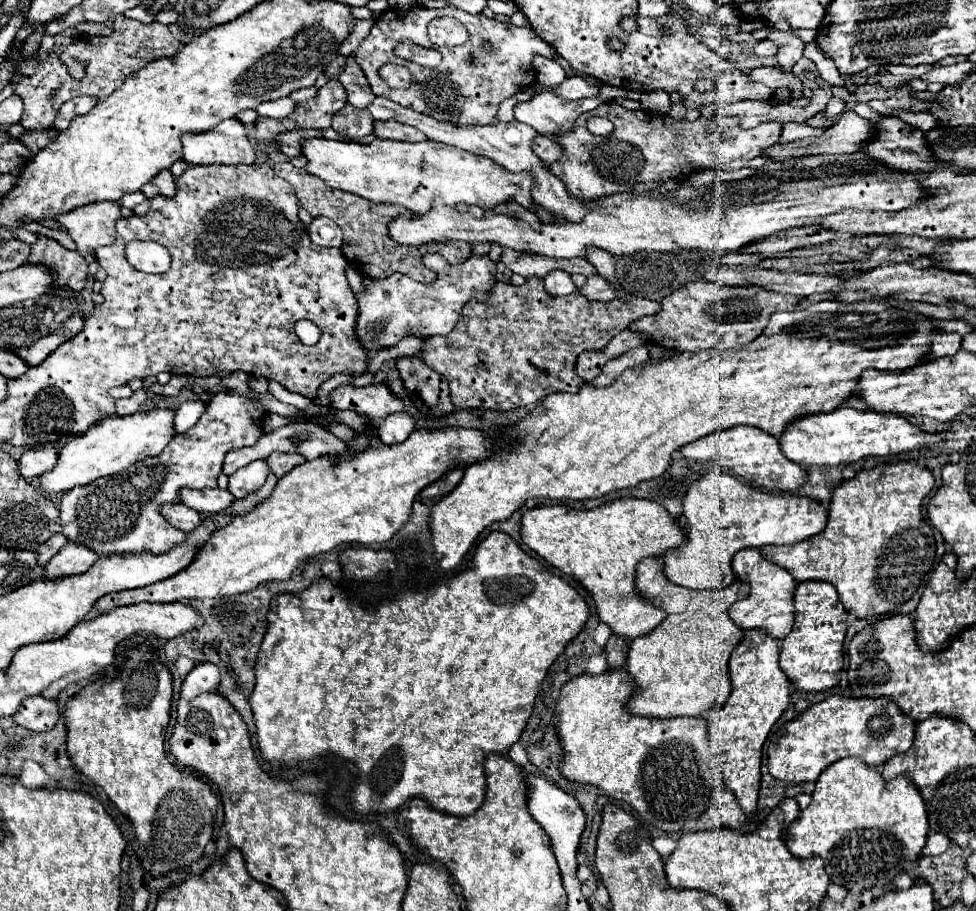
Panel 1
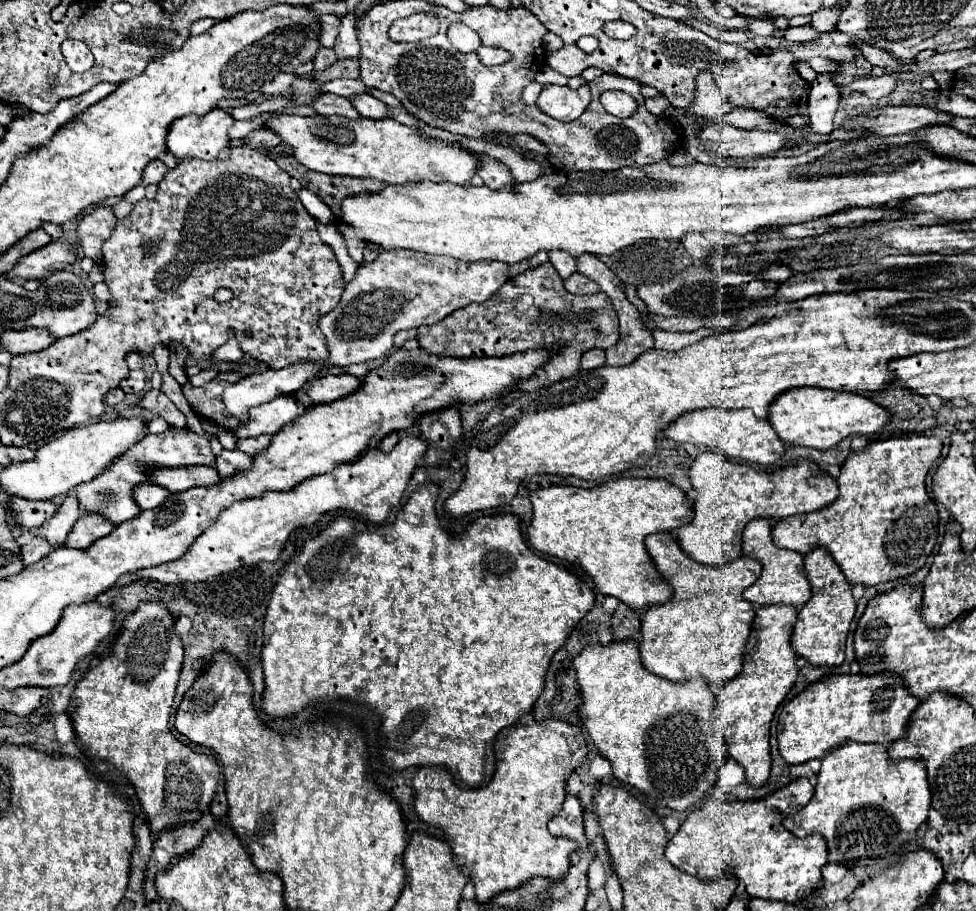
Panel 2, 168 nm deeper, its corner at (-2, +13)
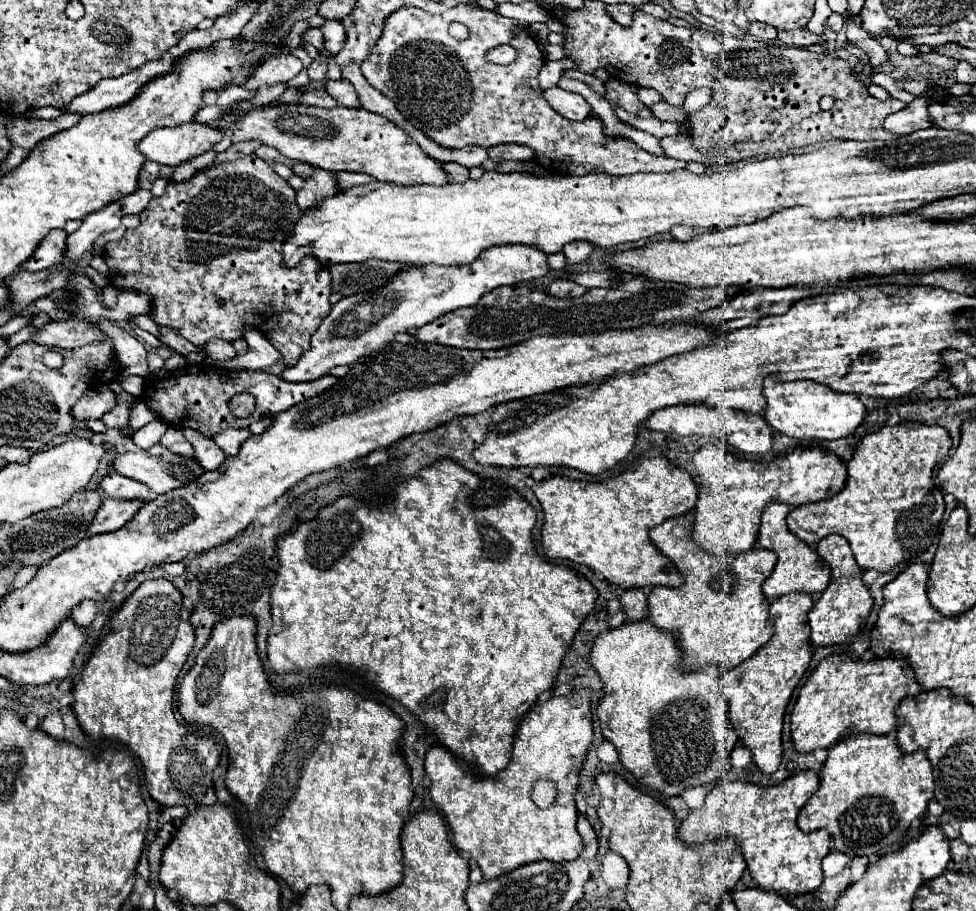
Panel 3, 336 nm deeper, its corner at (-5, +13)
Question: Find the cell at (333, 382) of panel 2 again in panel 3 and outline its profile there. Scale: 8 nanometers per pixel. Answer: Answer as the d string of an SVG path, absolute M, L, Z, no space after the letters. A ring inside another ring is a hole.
M187 364L185 368L179 368L175 372L165 374L163 378L149 378L145 384L145 390L141 396L133 396L129 392L125 392L121 388L121 378L111 380L107 386L111 388L111 392L117 398L117 404L113 410L105 412L101 416L101 422L105 422L105 426L109 428L127 428L129 426L129 410L135 402L145 402L145 406L155 412L155 416L159 420L163 420L169 426L175 426L179 430L183 428L193 428L199 430L201 434L205 434L207 438L213 438L215 434L219 434L225 428L247 428L251 422L257 422L265 416L273 416L277 412L283 412L287 408L291 408L293 404L299 404L307 398L313 398L315 394L321 394L323 390L331 388L335 384L335 376L323 376L319 378L319 382L283 382L279 376L267 374L263 370L223 370L211 364ZM239 392L251 392L257 400L257 410L249 416L249 418L235 418L229 412L227 402L239 394Z

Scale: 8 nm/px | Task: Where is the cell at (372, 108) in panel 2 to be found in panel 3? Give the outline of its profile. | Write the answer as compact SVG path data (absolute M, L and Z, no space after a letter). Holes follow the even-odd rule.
M327 80L327 94L331 94L331 98L335 98L339 106L347 106L347 108L361 106L355 88L347 80Z

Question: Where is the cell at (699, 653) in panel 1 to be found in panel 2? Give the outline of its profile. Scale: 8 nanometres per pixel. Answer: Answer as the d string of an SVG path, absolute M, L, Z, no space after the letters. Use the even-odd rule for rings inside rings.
M670 532L652 534L646 538L646 550L656 564L656 570L664 576L664 580L672 586L674 596L670 602L662 606L652 606L642 614L642 638L640 638L640 658L644 668L652 674L662 676L670 682L684 682L692 678L706 678L708 684L724 686L730 678L738 676L742 670L742 654L750 634L750 626L754 620L754 608L742 598L744 588L752 586L762 572L760 562L740 556L732 564L726 566L704 566L690 560L678 546L676 538Z

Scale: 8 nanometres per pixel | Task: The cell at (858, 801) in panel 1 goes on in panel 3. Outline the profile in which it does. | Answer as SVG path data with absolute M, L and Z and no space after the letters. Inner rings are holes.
M851 734L839 744L829 748L825 766L819 772L821 786L801 808L797 824L803 832L813 832L827 828L833 836L835 850L847 856L867 856L867 854L885 854L887 850L901 844L909 824L923 816L929 800L933 798L933 774L927 754L915 752L907 754L897 746L893 736L885 734Z

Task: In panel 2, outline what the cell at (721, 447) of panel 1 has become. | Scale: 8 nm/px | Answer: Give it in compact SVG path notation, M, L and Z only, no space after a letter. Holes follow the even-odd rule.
M706 408L694 410L678 418L664 434L676 442L690 442L696 446L706 446L712 450L722 452L728 458L740 462L752 462L758 466L772 466L782 460L786 454L786 444L780 440L776 430L768 420L760 420L752 414L752 410L720 410L720 408Z

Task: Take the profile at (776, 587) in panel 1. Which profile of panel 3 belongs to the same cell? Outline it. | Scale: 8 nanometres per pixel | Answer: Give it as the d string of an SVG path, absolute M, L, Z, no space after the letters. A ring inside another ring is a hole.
M773 502L773 504L767 504L765 510L763 510L763 516L761 516L761 528L759 528L759 536L757 536L757 544L761 548L767 548L767 550L773 550L777 552L779 560L775 564L775 570L773 574L765 580L763 584L763 592L767 598L777 598L777 596L785 596L785 594L791 594L791 592L809 592L809 594L821 594L827 584L829 584L829 574L831 570L827 568L827 564L819 558L817 550L811 548L809 544L801 542L795 534L789 532L787 528L787 514L789 514L789 506L783 504L783 502Z

